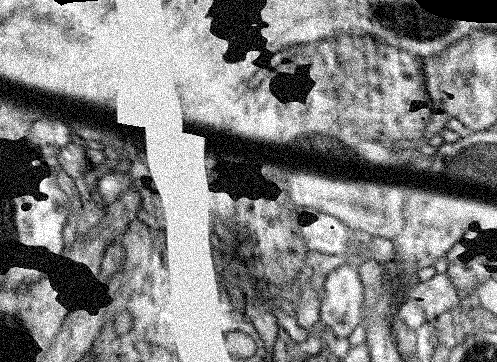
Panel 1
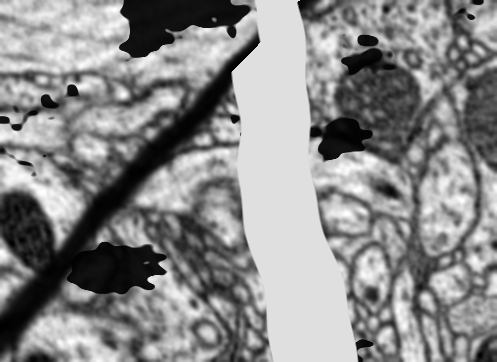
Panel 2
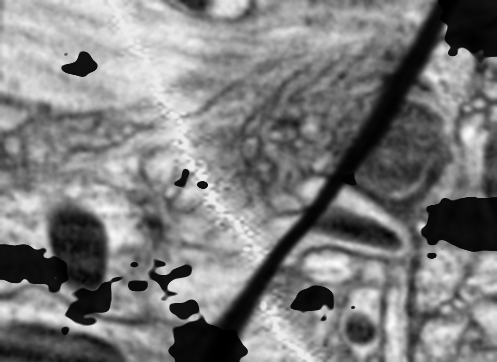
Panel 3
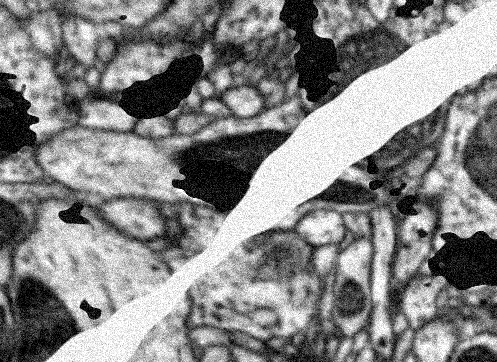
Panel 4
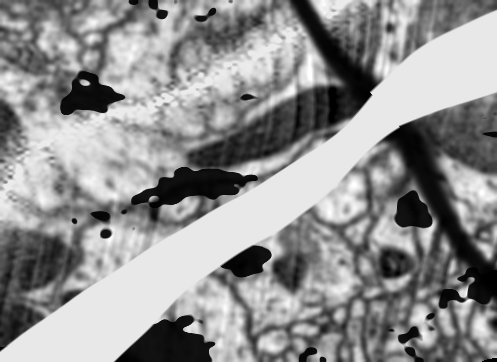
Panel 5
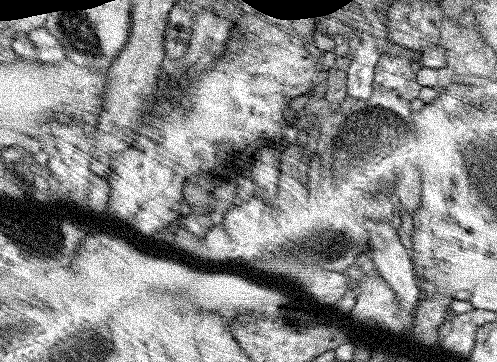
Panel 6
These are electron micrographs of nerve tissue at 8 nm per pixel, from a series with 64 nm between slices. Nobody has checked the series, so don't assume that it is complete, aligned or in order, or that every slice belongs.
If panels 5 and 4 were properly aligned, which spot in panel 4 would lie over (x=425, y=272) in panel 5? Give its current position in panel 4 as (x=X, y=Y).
(x=375, y=313)

